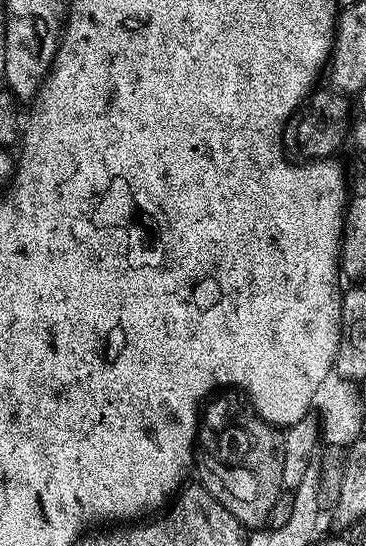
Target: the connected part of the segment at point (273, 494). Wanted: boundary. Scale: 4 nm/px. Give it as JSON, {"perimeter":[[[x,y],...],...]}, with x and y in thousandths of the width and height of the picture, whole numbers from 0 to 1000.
{"perimeter":[[[596,734],[566,747],[557,771],[590,784],[555,784],[546,793],[546,842],[536,852],[536,874],[555,896],[577,903],[590,916],[675,971],[705,969],[738,947],[738,938],[760,925],[760,908],[776,903],[770,864],[776,863],[776,826],[770,793],[702,760],[661,764],[642,778],[617,778],[639,749],[617,734]]]}

